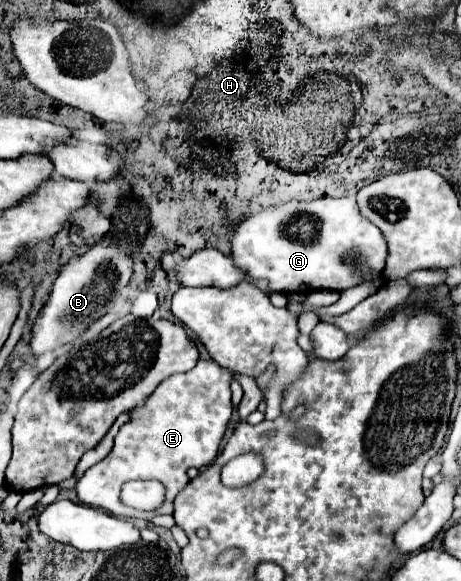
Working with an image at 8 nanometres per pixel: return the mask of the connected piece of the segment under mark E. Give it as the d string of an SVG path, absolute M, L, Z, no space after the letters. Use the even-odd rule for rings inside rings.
M202 359L194 369L164 379L144 405L130 411L132 419L118 431L108 457L80 477L74 489L78 501L124 519L150 521L156 515L172 515L174 497L190 481L186 471L190 467L206 467L218 455L234 409L230 401L230 381L232 373L228 369L216 361ZM150 479L158 479L166 487L166 501L160 509L136 511L120 503L118 493L124 481Z

